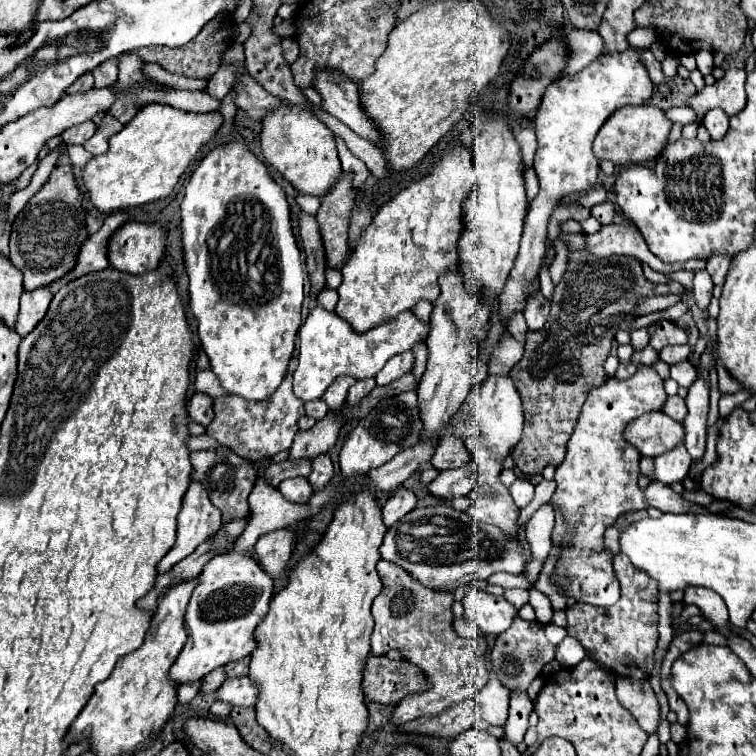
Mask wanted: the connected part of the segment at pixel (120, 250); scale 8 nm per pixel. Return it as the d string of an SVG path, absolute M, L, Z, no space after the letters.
M124 223L108 239L108 261L114 269L142 275L164 255L164 231L158 223Z

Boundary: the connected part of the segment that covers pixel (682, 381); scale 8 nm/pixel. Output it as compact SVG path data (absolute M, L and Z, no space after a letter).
M682 361L670 367L672 379L680 385L680 387L690 387L690 383L696 379L696 367L690 361Z

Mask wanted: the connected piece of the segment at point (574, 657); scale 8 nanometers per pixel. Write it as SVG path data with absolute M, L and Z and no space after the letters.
M570 635L564 637L564 641L556 647L556 661L564 667L574 667L586 657L584 647Z

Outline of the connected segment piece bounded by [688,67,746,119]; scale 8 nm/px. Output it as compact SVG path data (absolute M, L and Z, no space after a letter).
M730 67L722 79L718 79L714 85L706 85L700 93L690 97L688 107L692 107L700 119L708 109L714 107L722 107L728 115L736 115L746 105L744 83L746 71L740 67Z

